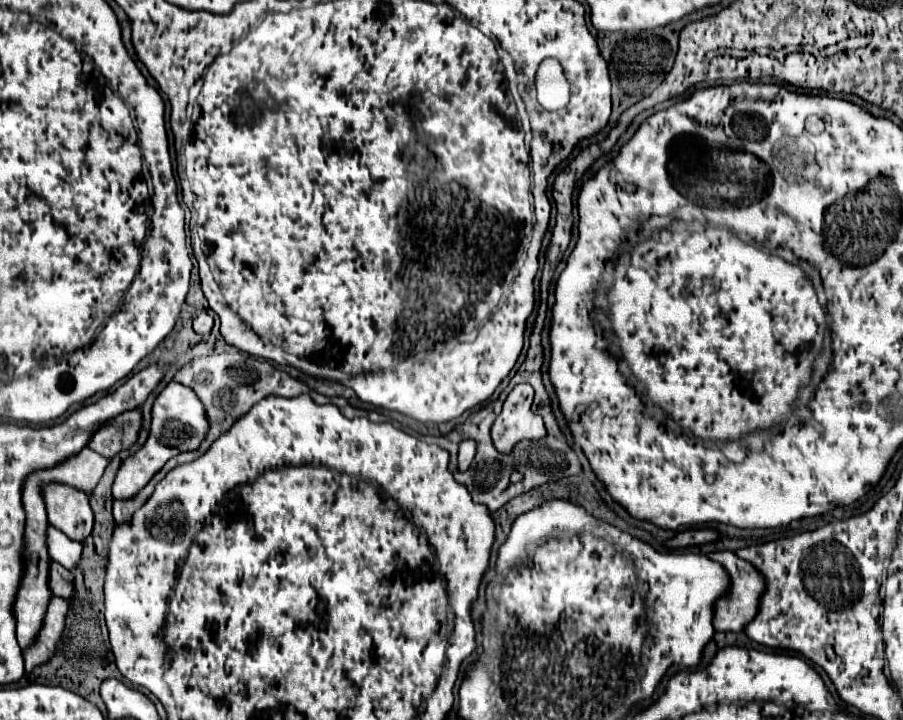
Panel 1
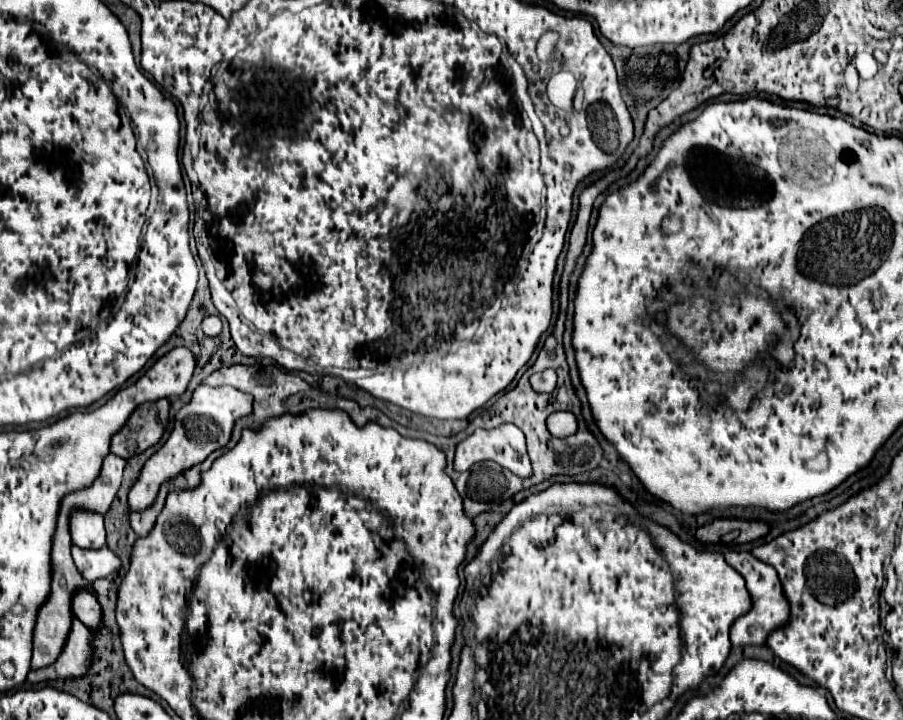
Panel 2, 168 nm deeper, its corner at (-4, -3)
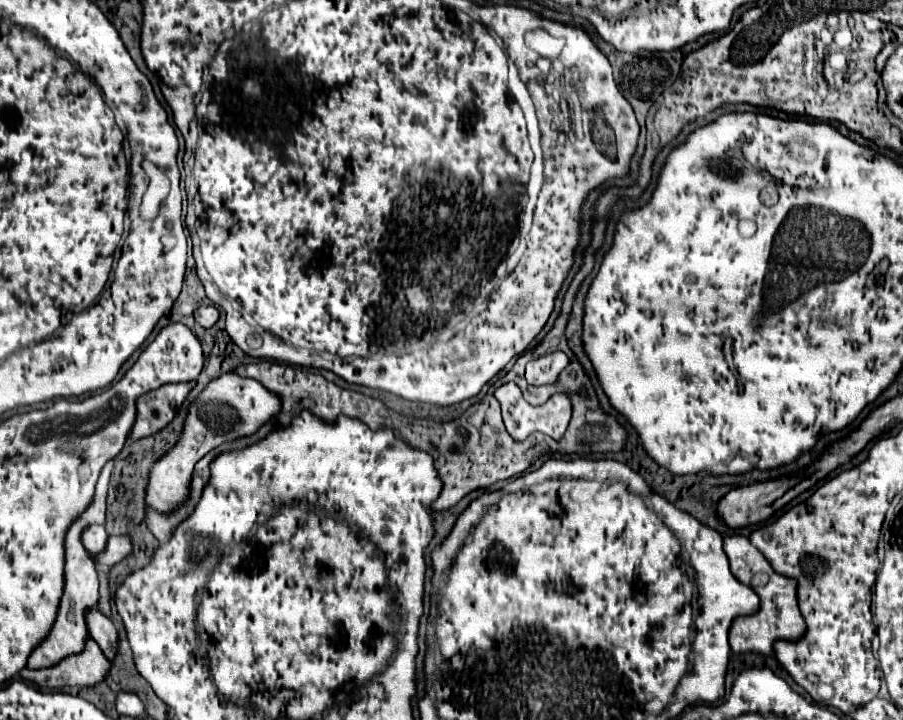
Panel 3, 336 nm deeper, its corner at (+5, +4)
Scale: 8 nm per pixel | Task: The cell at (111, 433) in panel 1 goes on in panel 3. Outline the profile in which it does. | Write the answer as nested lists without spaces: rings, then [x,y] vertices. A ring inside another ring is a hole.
[[[195,382],[185,384],[165,384],[159,390],[153,390],[137,400],[137,420],[131,430],[131,438],[139,440],[149,434],[165,428],[175,412],[185,402],[187,394],[193,390]]]

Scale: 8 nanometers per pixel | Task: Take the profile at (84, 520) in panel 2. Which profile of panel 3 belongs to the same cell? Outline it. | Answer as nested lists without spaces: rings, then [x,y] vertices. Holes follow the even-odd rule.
[[[89,526],[83,534],[83,544],[91,556],[99,556],[107,546],[107,532],[103,526]]]

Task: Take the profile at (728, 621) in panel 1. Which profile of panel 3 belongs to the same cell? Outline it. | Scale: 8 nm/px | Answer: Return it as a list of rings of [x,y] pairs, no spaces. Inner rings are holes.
[[[727,536],[725,538],[725,552],[729,556],[731,572],[735,574],[735,578],[741,580],[743,584],[753,586],[753,590],[761,598],[761,608],[757,614],[743,616],[733,622],[731,632],[729,632],[729,644],[731,644],[733,652],[735,654],[757,652],[763,656],[771,656],[773,642],[801,640],[805,636],[805,620],[803,620],[803,616],[799,612],[799,604],[797,604],[797,580],[777,574],[771,568],[769,560],[763,558],[763,554],[751,544],[751,540],[747,536]]]

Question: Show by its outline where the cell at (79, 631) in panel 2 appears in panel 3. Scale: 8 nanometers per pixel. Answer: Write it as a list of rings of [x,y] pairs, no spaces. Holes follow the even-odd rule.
[[[89,640],[85,650],[77,656],[69,656],[45,670],[23,668],[19,674],[23,680],[35,682],[47,688],[61,688],[61,686],[89,688],[89,686],[101,684],[109,674],[109,668],[111,668],[111,662],[103,656],[95,640]]]

